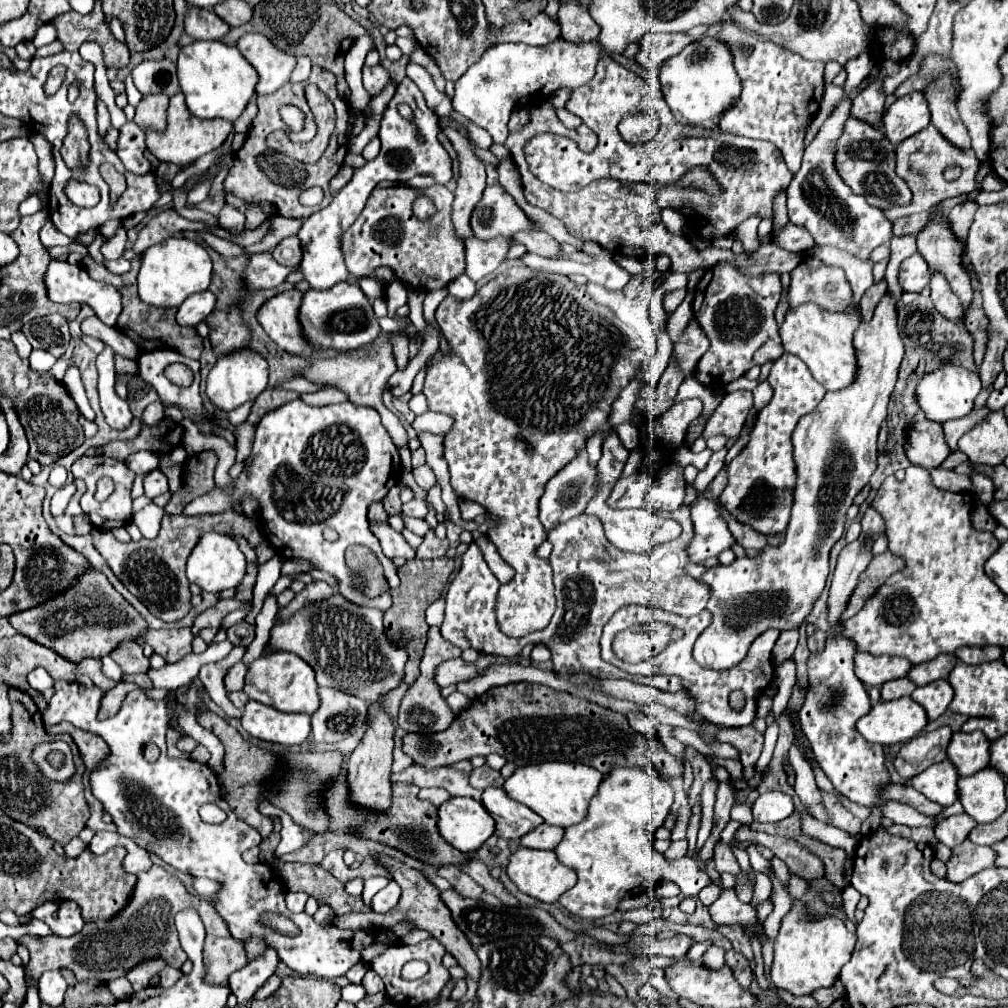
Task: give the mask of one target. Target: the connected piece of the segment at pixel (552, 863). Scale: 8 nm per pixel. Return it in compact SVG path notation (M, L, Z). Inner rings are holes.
M517 848L515 852L511 852L507 868L505 868L507 876L511 878L511 882L525 894L541 900L541 902L557 902L557 898L569 890L575 880L577 874L575 870L569 870L567 866L561 866L561 862L557 862L557 856L549 850L531 850L531 848Z

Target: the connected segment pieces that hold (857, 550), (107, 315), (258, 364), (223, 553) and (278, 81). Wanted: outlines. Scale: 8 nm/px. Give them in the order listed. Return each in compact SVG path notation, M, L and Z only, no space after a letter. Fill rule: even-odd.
M867 508L867 512L865 512L863 518L861 518L861 524L863 524L861 536L859 536L855 542L847 544L847 546L841 550L839 558L837 558L835 574L833 574L831 588L829 588L829 600L827 600L827 620L829 620L829 626L831 626L831 628L835 628L835 626L841 624L839 618L841 618L841 614L845 612L847 602L849 602L849 598L851 598L855 586L857 586L857 578L859 578L859 574L869 566L869 562L873 560L871 546L873 546L875 538L877 538L881 532L885 532L885 522L881 522L881 516L879 516L873 508Z
M53 260L49 264L49 270L45 274L45 284L49 290L49 298L53 302L59 304L67 304L67 302L81 302L81 304L89 304L95 312L95 316L107 324L107 326L115 326L119 314L121 314L121 294L117 294L117 288L113 288L111 284L105 282L95 282L93 278L89 278L87 270L77 264L69 264L69 262L61 262L61 260Z
M241 350L241 354L229 354L229 358L219 358L207 376L205 394L211 404L223 412L231 412L241 404L255 400L267 388L267 362L253 350Z
M207 532L199 538L197 546L191 550L191 556L187 560L187 578L189 582L197 584L203 592L221 592L227 588L235 588L243 580L245 566L247 566L245 556L231 536Z
M245 34L237 42L237 48L259 74L255 88L257 94L273 94L285 82L289 82L297 58L275 48L275 44L269 42L263 34Z

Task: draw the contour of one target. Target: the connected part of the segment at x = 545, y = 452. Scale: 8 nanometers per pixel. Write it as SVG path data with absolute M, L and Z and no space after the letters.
M527 266L509 268L507 274L499 274L491 282L483 284L469 300L447 296L434 316L449 342L449 354L441 350L433 354L422 392L427 396L429 410L443 412L453 418L453 426L449 434L445 434L443 446L455 494L481 504L487 510L487 516L495 518L495 526L487 530L487 536L495 544L499 556L517 572L509 584L499 588L495 610L501 632L521 638L543 630L555 612L549 560L537 558L535 554L541 542L547 540L545 528L539 522L539 498L543 496L549 478L567 466L581 448L585 448L593 434L605 432L603 454L596 466L597 493L589 500L585 514L593 514L601 520L611 518L613 510L605 500L621 478L629 451L621 444L617 432L609 432L611 428L607 422L611 404L637 376L641 366L637 358L643 358L643 352L637 352L633 340L625 340L619 334L617 316L609 308L595 304L585 292L585 286L571 282L563 274L551 274Z

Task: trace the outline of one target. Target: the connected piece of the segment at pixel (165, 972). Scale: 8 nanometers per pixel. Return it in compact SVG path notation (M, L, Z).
M163 968L157 976L159 976L159 986L169 988L169 986L173 986L183 974L181 974L181 970L175 970L175 968Z

